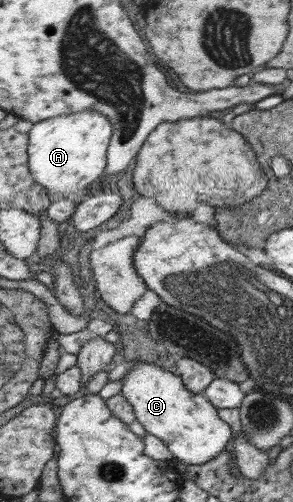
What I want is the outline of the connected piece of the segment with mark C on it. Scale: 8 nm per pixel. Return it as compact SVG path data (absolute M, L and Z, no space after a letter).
M135 360L138 363L132 370L127 373L121 380L124 382L122 392L124 397L134 406L138 422L145 428L147 433L158 437L173 454L178 462L189 464L208 464L225 453L225 448L233 436L231 426L219 418L217 407L203 393L195 393L186 387L181 375L175 375L166 368L156 366L154 362L145 360Z

